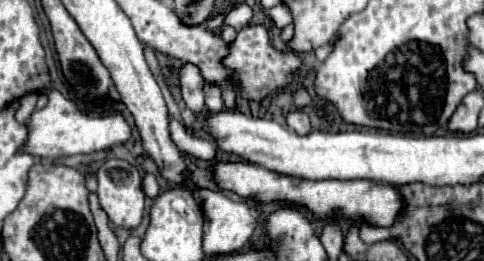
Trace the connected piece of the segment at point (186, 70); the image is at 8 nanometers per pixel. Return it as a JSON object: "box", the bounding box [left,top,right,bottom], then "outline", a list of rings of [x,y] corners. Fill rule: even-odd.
{"box":[179,64,205,116],"outline":[[[183,64],[179,68],[179,86],[181,86],[181,96],[187,108],[191,108],[195,116],[203,116],[205,112],[203,76],[195,64]]]}

